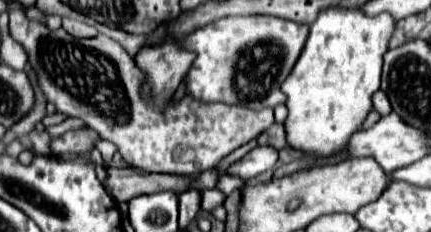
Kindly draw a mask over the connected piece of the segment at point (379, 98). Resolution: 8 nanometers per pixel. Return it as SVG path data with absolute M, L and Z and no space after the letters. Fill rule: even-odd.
M376 91L374 97L372 97L372 101L374 101L374 109L376 109L380 115L388 115L388 113L392 111L392 107L390 107L388 97L386 97L384 91Z

